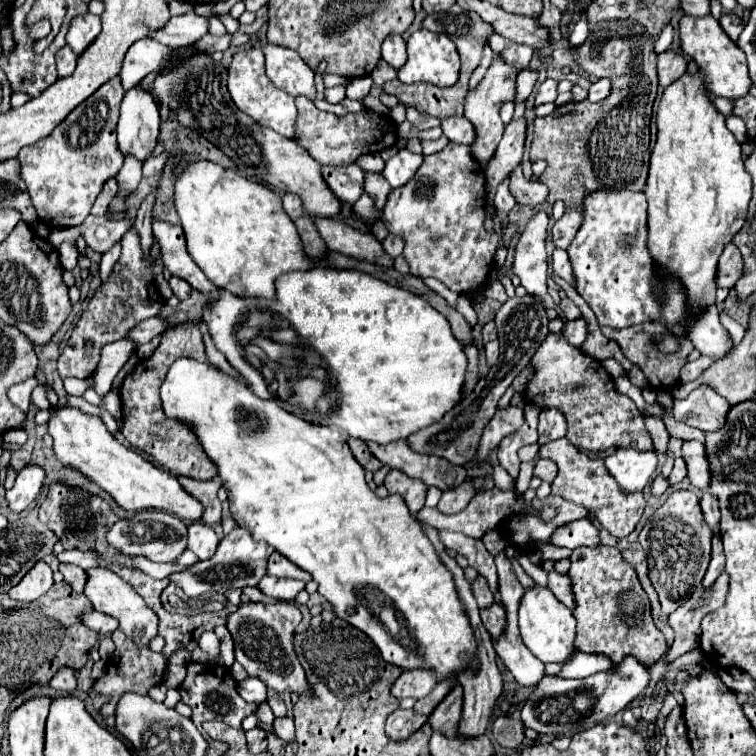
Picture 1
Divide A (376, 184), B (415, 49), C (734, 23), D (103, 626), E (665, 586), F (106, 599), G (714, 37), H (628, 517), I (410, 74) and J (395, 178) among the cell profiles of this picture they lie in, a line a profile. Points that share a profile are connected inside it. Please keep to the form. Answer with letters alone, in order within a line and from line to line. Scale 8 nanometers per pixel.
A
B I
C
D
E
F
G
H
J

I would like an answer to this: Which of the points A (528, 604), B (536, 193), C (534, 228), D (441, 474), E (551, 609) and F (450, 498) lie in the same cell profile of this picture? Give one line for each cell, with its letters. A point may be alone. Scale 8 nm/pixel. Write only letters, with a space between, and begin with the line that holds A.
A E
B
C
D
F

